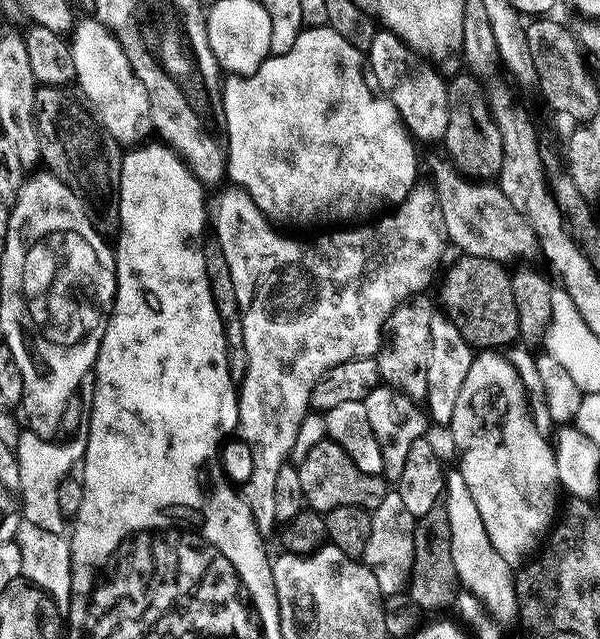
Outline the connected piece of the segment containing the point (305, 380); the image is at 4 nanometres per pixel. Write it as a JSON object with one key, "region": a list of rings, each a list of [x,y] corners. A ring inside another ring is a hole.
{"region":[[[234,185],[228,186],[228,191],[223,191],[219,195],[219,204],[214,204],[213,207],[213,231],[215,227],[215,235],[214,238],[221,245],[221,253],[225,253],[225,261],[229,264],[229,277],[233,277],[233,289],[237,293],[237,305],[239,306],[239,312],[241,313],[241,325],[243,326],[243,336],[245,337],[245,353],[247,354],[247,369],[242,372],[241,382],[237,387],[237,394],[239,397],[239,426],[237,428],[237,435],[240,440],[243,440],[248,444],[248,446],[252,449],[252,460],[255,463],[255,467],[252,469],[252,475],[249,477],[247,483],[242,484],[241,491],[247,500],[247,504],[249,505],[249,509],[253,513],[253,521],[257,525],[257,529],[262,533],[264,537],[270,536],[270,531],[277,527],[277,520],[275,514],[275,490],[273,489],[273,485],[277,481],[277,473],[281,470],[284,465],[288,462],[291,450],[293,449],[293,443],[297,438],[297,431],[301,428],[301,421],[303,418],[309,414],[312,410],[311,405],[311,394],[313,393],[313,389],[315,388],[315,384],[319,382],[320,379],[323,378],[324,375],[327,374],[329,369],[333,369],[337,365],[341,365],[345,361],[349,361],[350,359],[370,359],[372,357],[378,356],[384,342],[385,342],[385,328],[388,326],[389,320],[391,318],[391,314],[398,309],[401,304],[406,303],[416,297],[422,296],[424,294],[423,290],[426,289],[427,286],[431,283],[431,278],[435,275],[435,266],[439,263],[439,258],[443,255],[443,243],[445,244],[445,230],[443,228],[443,214],[439,211],[439,196],[437,194],[436,188],[434,186],[428,185],[428,187],[423,187],[423,185],[416,185],[416,187],[407,194],[407,200],[403,203],[400,203],[398,207],[394,208],[390,213],[384,214],[382,217],[376,218],[374,220],[375,227],[363,227],[367,225],[359,225],[356,231],[347,231],[351,229],[343,229],[339,236],[335,239],[335,251],[331,247],[322,247],[319,243],[298,243],[295,239],[286,239],[285,236],[282,235],[282,230],[276,229],[271,220],[264,217],[261,213],[261,209],[257,209],[257,205],[253,201],[253,197],[249,197],[249,193],[244,191],[243,188],[237,187]]]}

